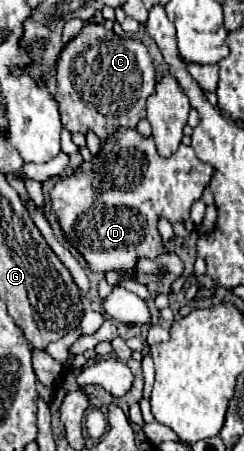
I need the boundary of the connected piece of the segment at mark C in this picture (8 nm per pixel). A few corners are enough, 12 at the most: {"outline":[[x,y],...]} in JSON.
{"outline":[[84,24],[56,70],[66,130],[100,140],[146,118],[140,40]]}

